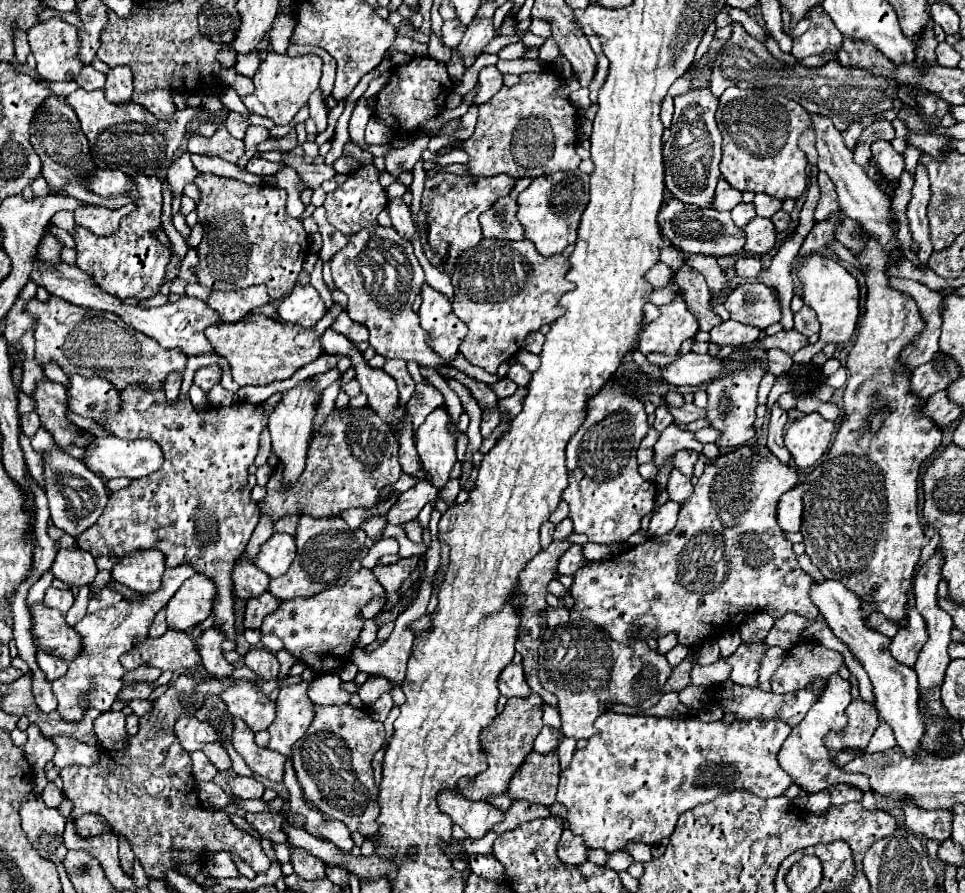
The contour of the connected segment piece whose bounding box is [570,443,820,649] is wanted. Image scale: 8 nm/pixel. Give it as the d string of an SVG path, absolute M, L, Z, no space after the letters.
M760 443L742 445L740 449L718 455L706 465L694 485L692 497L682 503L678 523L672 531L650 537L646 543L628 547L606 561L594 561L574 575L574 585L570 589L574 611L570 611L570 617L588 619L604 627L624 645L634 641L628 637L648 641L654 631L660 637L676 631L678 643L690 649L698 649L706 639L732 630L730 625L740 625L748 613L756 611L766 611L772 617L794 611L806 619L816 619L820 611L808 597L814 579L802 571L796 553L792 551L792 541L788 541L780 525L776 525L776 501L780 501L788 489L796 487L798 479L796 467L784 465Z

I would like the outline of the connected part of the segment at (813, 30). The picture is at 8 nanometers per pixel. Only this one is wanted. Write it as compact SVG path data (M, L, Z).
M816 7L814 11L808 13L812 25L810 29L794 39L794 47L792 47L792 55L801 61L802 59L812 55L822 55L822 53L830 53L830 51L838 51L842 45L842 37L840 31L836 29L836 25L832 25L832 19L828 17L828 13L824 13L824 9Z

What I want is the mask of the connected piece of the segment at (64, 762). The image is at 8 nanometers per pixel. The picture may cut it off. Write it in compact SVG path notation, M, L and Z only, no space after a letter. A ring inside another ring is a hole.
M52 737L52 739L58 745L58 751L52 761L60 769L68 765L96 765L100 757L98 745L86 745L72 737Z

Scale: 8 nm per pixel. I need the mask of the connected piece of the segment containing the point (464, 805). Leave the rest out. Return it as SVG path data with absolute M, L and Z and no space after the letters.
M446 789L444 793L440 793L438 805L472 839L484 837L484 833L490 831L496 823L504 821L504 813L488 801L470 801L460 793L452 793Z

